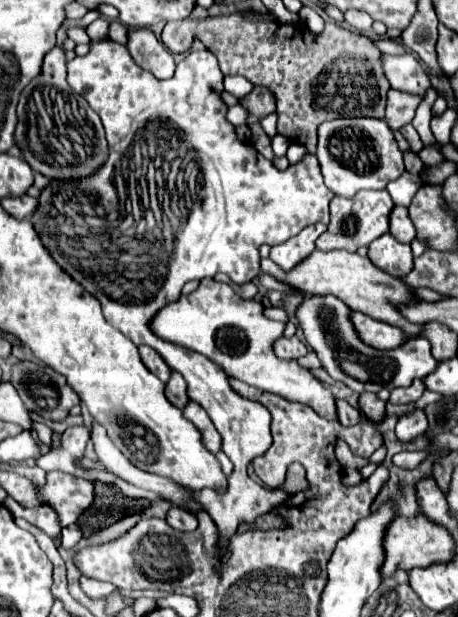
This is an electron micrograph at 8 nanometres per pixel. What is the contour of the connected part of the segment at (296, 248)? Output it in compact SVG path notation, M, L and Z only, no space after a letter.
M312 224L308 228L304 228L298 236L278 244L278 246L272 246L272 252L270 252L270 258L282 266L284 270L290 270L292 266L296 266L300 260L304 260L308 254L312 254L312 250L316 248L316 240L318 236L326 232L326 226L324 224Z

